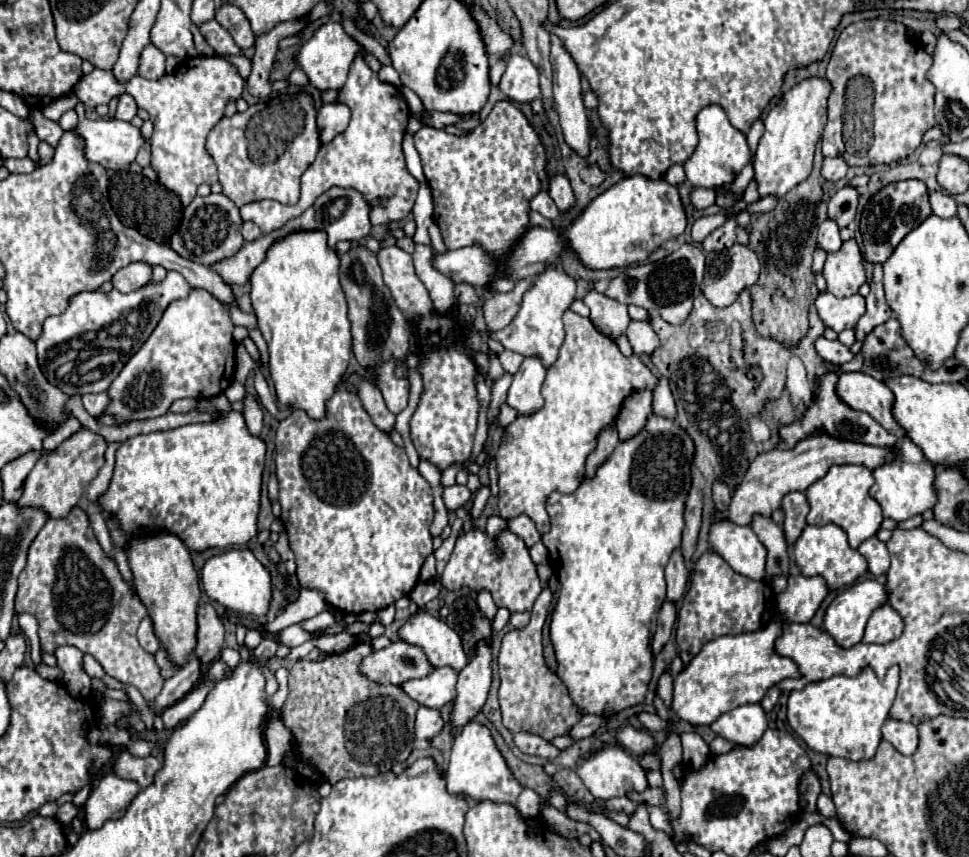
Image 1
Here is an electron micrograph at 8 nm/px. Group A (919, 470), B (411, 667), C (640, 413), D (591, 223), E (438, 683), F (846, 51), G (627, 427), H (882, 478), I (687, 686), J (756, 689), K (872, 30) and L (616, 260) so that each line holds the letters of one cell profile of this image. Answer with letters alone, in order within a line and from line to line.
A H
B
C G
D L
E
F K
I J

